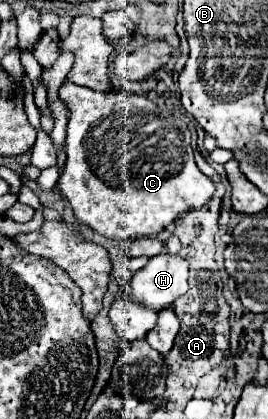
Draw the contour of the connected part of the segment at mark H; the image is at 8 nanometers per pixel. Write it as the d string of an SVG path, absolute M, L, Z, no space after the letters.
M154 255L134 275L130 287L142 307L162 311L188 291L188 261L180 255Z

